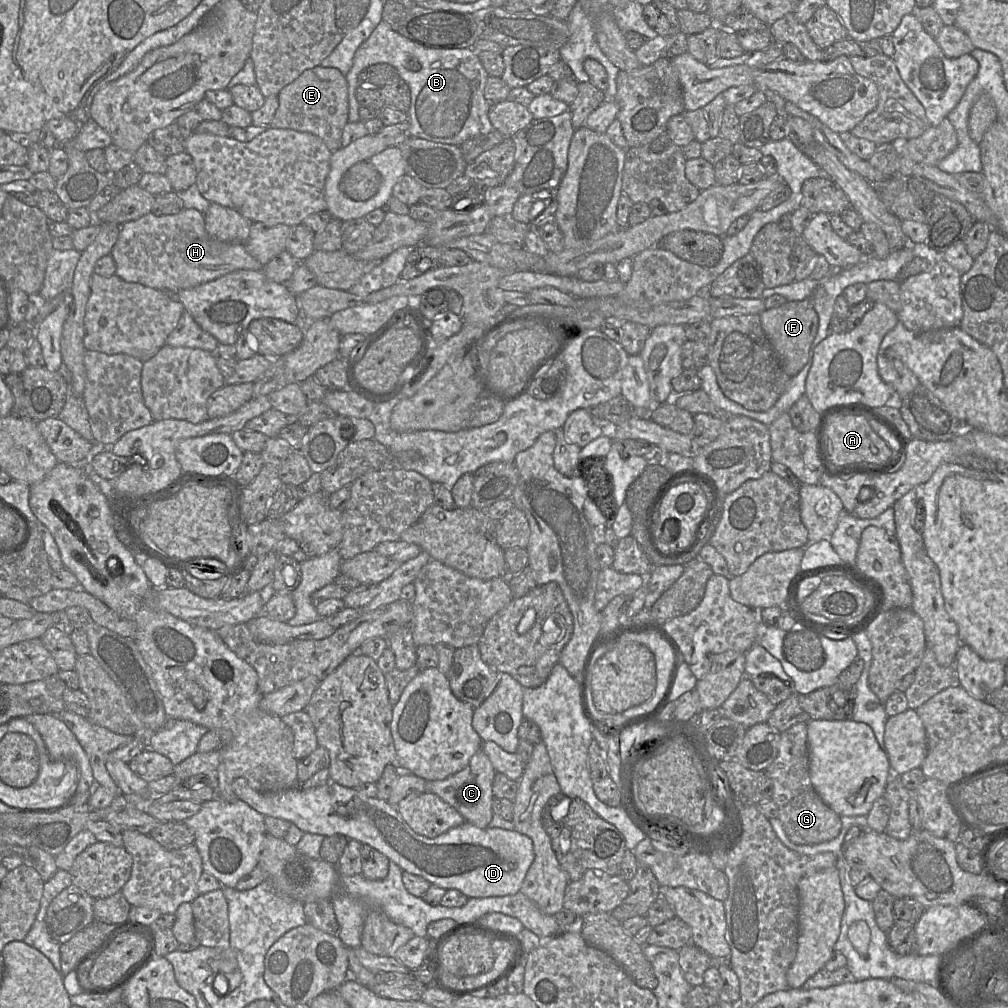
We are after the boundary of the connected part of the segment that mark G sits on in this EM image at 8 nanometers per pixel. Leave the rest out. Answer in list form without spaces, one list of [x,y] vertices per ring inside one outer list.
[[[807,723],[794,724],[780,733],[777,756],[765,773],[773,785],[771,799],[778,807],[778,819],[791,842],[819,844],[838,836],[842,826],[840,816],[822,801],[810,781]]]

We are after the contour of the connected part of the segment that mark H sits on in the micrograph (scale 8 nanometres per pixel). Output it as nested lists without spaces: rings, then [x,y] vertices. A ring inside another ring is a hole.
[[[192,208],[163,216],[150,212],[122,224],[109,255],[116,264],[116,276],[170,294],[194,288],[235,270],[260,271],[264,267],[247,252],[244,243],[212,238],[205,229],[204,213]]]

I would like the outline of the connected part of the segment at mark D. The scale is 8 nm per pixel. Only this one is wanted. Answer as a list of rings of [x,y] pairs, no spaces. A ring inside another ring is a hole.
[[[331,781],[311,789],[294,787],[279,792],[258,792],[249,785],[236,785],[234,792],[238,799],[265,816],[287,820],[304,833],[319,834],[324,837],[338,834],[367,844],[385,855],[403,871],[421,876],[432,885],[445,890],[459,890],[468,898],[507,896],[518,893],[535,858],[533,842],[530,837],[516,830],[479,828],[465,821],[435,838],[427,838],[414,832],[405,823],[396,807],[387,801],[366,797],[360,794],[357,789],[344,787]]]

